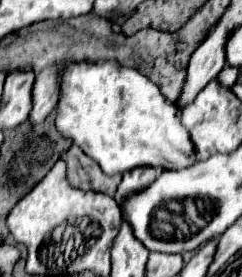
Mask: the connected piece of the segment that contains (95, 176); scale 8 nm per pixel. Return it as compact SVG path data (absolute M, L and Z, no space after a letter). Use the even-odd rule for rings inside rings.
M72 145L70 151L62 155L62 159L68 163L68 181L72 187L78 187L82 191L100 191L104 195L114 197L122 175L104 175L102 169L88 155L84 155L78 145Z

